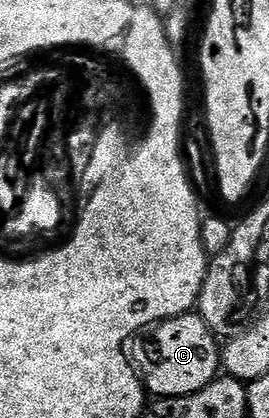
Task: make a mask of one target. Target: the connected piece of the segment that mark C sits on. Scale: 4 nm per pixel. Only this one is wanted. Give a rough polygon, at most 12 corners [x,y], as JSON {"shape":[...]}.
{"shape":[[200,314],[162,320],[132,341],[157,398],[218,379],[223,352]]}

